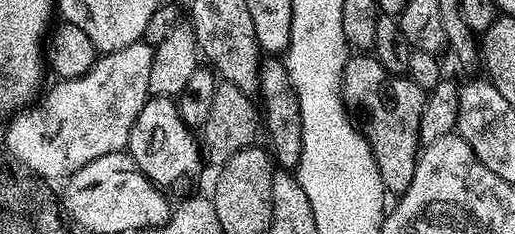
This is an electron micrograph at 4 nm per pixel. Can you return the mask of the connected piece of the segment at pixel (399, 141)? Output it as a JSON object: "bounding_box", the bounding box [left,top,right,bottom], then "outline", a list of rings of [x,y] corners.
{"bounding_box":[342,54,426,194],"outline":[[[373,54],[354,55],[347,59],[342,71],[342,103],[356,113],[360,131],[376,158],[387,193],[401,194],[412,186],[412,174],[418,165],[418,131],[426,93],[405,75],[386,72]]]}

